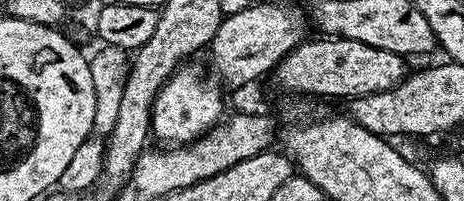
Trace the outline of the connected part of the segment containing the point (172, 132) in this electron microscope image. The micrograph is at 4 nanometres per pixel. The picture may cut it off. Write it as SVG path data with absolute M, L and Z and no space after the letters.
M187 62L181 68L177 68L154 99L154 112L150 117L150 127L153 139L162 140L158 142L163 145L190 144L194 140L199 140L209 128L213 128L223 119L223 89L217 84L218 89L212 81L206 80L205 70L194 63Z

